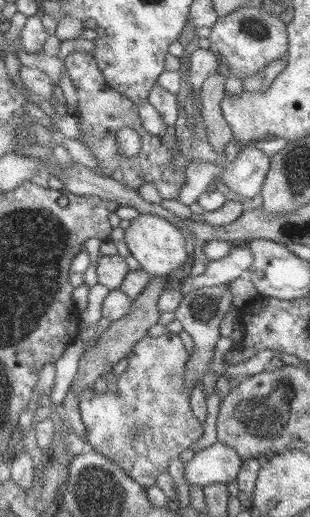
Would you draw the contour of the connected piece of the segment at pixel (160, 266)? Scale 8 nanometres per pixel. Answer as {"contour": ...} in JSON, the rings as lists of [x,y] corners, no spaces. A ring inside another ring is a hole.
{"contour":[[[139,214],[135,219],[131,219],[125,229],[122,243],[128,249],[129,255],[139,264],[139,269],[128,271],[118,287],[131,301],[143,291],[147,282],[161,275],[169,275],[169,272],[179,269],[186,259],[184,241],[179,230],[155,215]]]}

